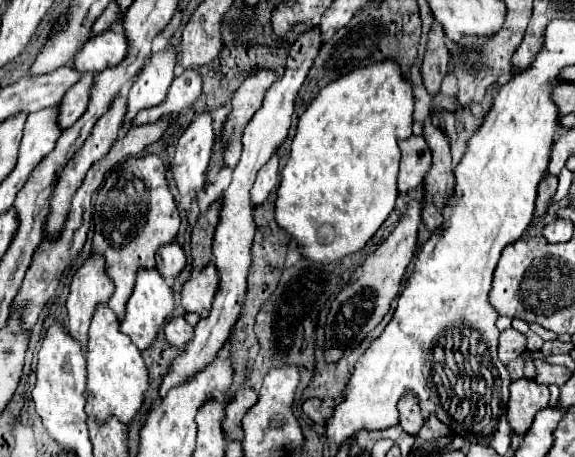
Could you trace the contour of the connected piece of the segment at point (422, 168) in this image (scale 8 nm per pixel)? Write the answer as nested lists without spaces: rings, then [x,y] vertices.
[[[411,135],[399,143],[401,147],[401,169],[399,169],[399,193],[405,195],[411,187],[423,183],[425,173],[431,167],[431,151],[421,135]]]

